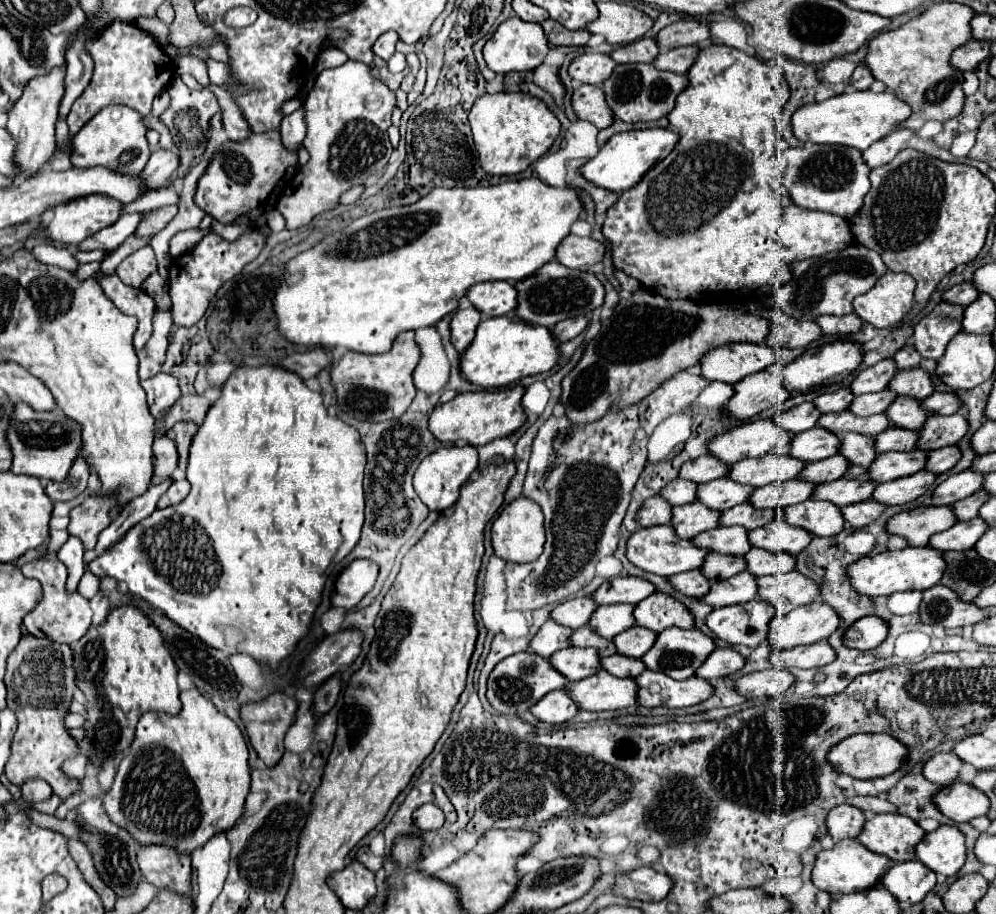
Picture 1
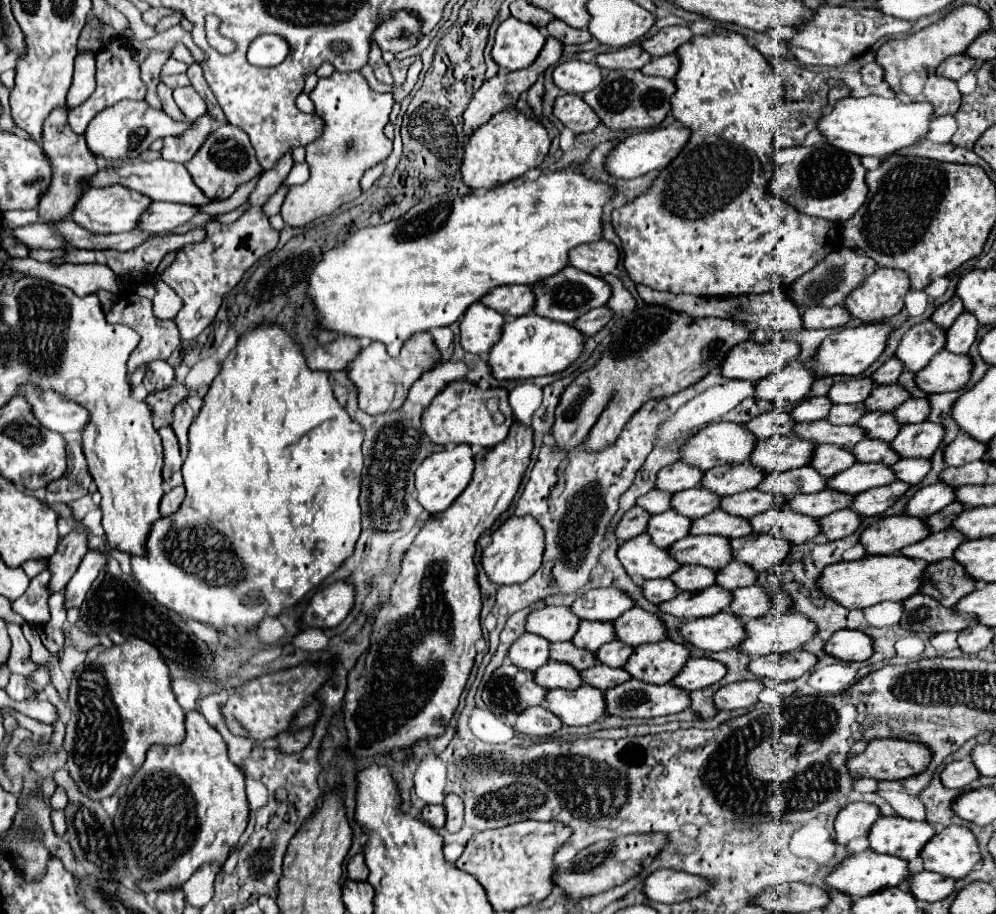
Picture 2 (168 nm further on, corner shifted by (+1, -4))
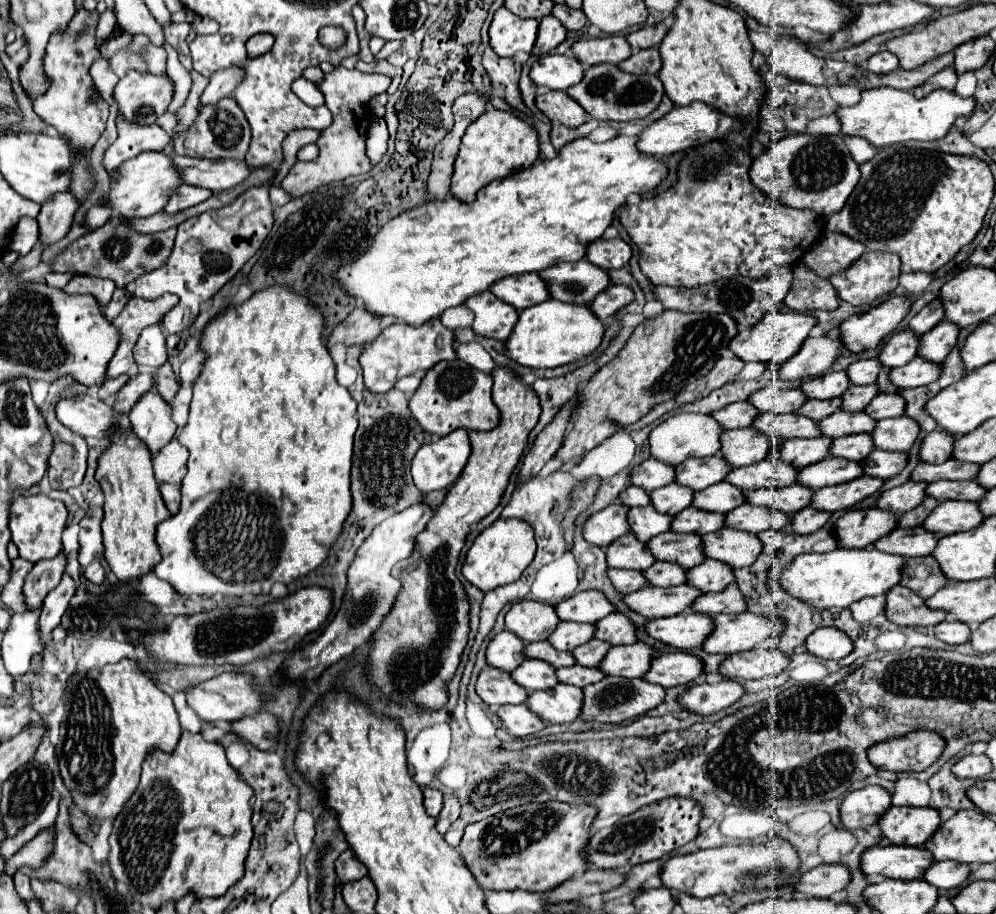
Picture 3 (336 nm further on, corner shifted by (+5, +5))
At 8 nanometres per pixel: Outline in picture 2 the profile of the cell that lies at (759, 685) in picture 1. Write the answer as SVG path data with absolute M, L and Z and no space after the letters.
M744 680L722 686L714 694L716 710L736 710L736 708L750 708L758 702L758 692L762 690L762 682L758 680Z

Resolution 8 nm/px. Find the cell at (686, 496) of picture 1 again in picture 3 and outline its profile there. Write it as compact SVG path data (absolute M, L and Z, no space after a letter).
M632 485L624 493L620 493L620 501L628 507L644 507L644 505L650 505L650 495L644 493L644 489Z

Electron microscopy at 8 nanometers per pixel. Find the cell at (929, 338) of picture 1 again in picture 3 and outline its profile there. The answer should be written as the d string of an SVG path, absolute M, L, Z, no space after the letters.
M904 329L890 337L878 359L882 361L884 367L894 369L912 361L918 355L918 349L920 349L920 335L916 335L912 329Z

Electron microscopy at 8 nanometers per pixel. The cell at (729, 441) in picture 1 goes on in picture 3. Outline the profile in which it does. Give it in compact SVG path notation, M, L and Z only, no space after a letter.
M678 413L668 417L664 423L660 423L650 433L650 453L652 457L670 463L680 465L682 461L690 457L710 457L720 451L720 435L724 433L722 425L712 415L704 413Z

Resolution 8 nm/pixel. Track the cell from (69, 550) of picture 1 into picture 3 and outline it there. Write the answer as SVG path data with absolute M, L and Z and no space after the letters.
M40 607L26 613L14 613L10 629L4 633L4 643L2 643L4 667L14 679L28 673L30 657L42 651L44 643L40 641L42 637L40 637L38 617L40 617Z

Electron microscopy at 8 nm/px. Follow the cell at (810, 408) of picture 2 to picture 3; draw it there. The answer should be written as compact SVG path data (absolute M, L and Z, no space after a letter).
M770 383L768 387L756 391L748 399L750 403L756 403L760 411L772 411L772 413L794 413L798 411L806 401L806 393L800 389L778 389L776 383Z

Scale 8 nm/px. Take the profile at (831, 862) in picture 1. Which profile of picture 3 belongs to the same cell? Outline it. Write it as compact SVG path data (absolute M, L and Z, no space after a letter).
M874 845L860 857L860 871L868 875L884 875L888 879L922 879L924 869L932 863L932 855L922 847L906 845Z

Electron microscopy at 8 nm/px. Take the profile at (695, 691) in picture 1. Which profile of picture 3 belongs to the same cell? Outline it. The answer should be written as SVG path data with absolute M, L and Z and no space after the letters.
M604 677L604 681L584 687L582 719L584 721L602 721L602 723L622 723L622 721L634 719L634 717L644 715L650 709L658 707L664 701L664 697L666 697L666 689L660 685L654 685L646 679Z

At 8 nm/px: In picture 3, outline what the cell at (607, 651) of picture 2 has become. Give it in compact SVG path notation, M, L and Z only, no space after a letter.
M592 639L592 641L576 647L572 655L576 657L576 663L586 665L586 667L596 667L596 665L602 663L602 659L606 657L606 653L608 653L610 647L612 647L612 645L608 645L606 641Z

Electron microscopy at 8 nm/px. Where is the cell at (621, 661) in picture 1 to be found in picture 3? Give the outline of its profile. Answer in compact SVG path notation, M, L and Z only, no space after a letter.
M572 665L572 667L560 667L558 669L558 681L576 685L576 687L586 687L590 683L598 683L606 677L606 673L598 667L584 667L584 665Z

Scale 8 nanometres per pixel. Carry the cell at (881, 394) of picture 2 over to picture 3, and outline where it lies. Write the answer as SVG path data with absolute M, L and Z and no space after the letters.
M876 383L874 385L852 385L848 389L848 393L842 395L844 397L842 409L844 411L864 411L878 393L880 391L878 391Z

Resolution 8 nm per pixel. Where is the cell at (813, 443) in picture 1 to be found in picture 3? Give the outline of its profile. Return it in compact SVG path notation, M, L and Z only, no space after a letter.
M754 427L732 429L722 433L722 455L734 467L758 463L770 455L776 441L764 433L756 433Z

